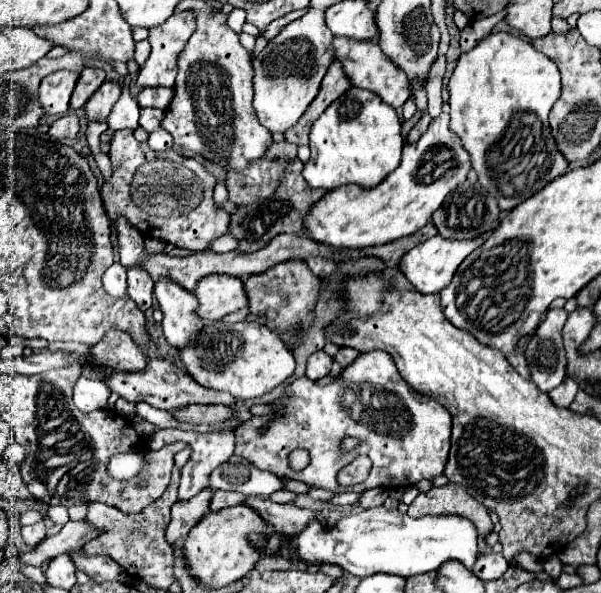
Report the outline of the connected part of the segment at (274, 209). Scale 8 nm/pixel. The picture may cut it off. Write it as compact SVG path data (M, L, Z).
M293 158L285 170L285 176L283 176L279 188L273 194L273 200L269 198L269 206L265 200L257 206L237 206L237 210L231 214L231 224L229 224L227 234L237 238L237 242L239 242L237 252L239 254L257 252L257 250L265 248L277 234L283 234L283 232L303 234L305 210L309 210L309 206L313 206L313 202L317 202L317 198L321 198L325 194L325 190L311 188L301 178L301 170L303 170L303 162L299 158Z

